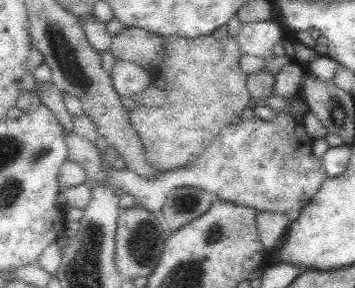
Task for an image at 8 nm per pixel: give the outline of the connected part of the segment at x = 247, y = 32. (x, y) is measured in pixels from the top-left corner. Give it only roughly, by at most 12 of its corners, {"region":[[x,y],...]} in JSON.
{"region":[[275,19],[242,24],[241,52],[267,58],[283,41]]}

